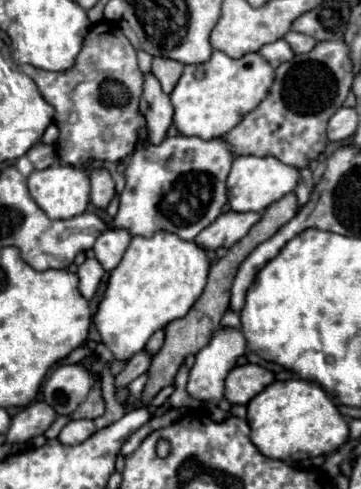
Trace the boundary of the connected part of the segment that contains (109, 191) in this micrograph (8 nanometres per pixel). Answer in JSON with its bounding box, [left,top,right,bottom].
[91,168,115,208]

